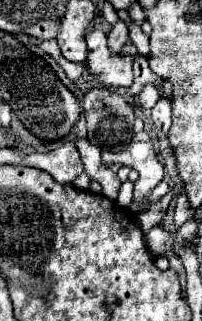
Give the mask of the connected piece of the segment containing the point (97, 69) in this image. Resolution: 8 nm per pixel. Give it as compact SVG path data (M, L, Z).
M89 31L87 33L87 67L91 75L99 77L109 87L131 87L133 83L133 61L131 55L109 55L107 49L107 37L101 31Z

